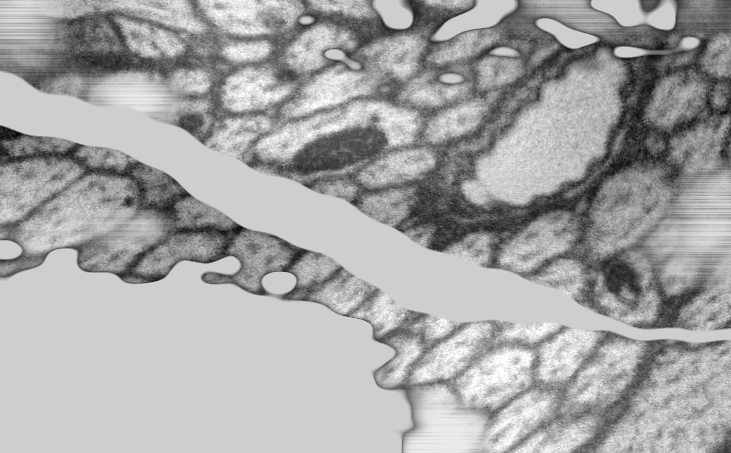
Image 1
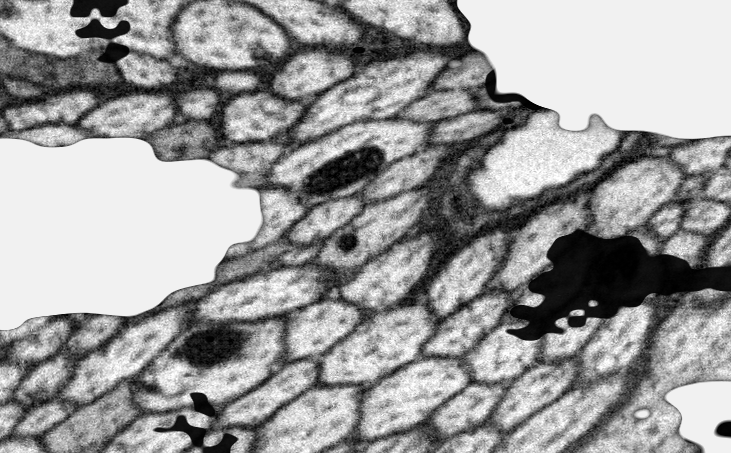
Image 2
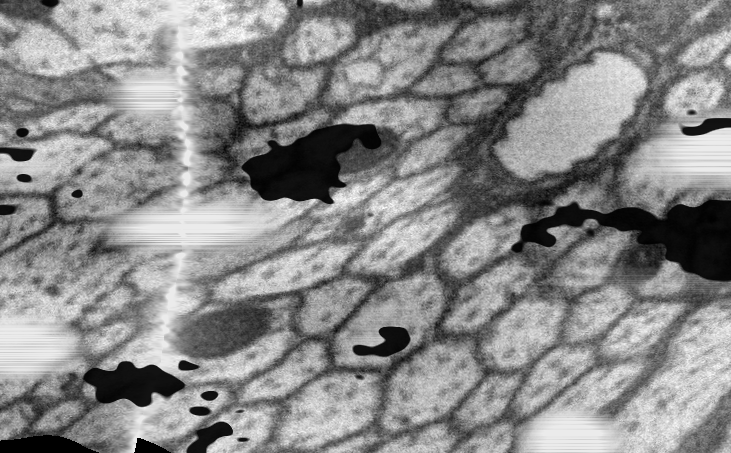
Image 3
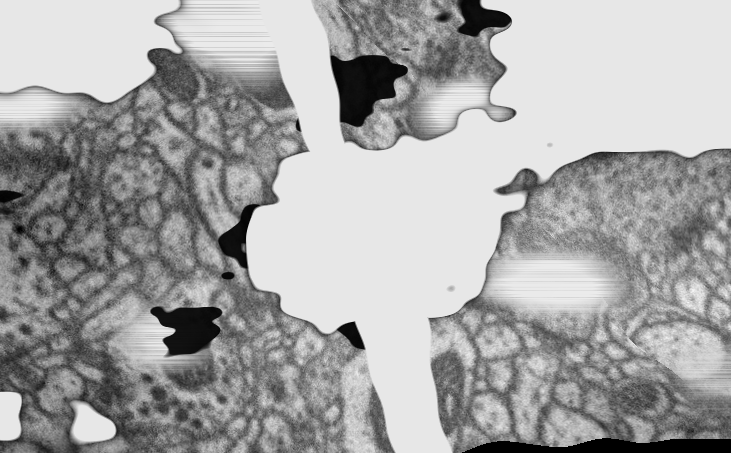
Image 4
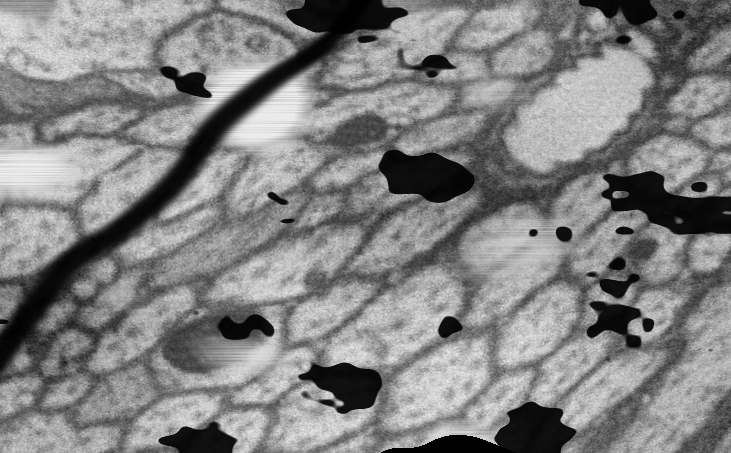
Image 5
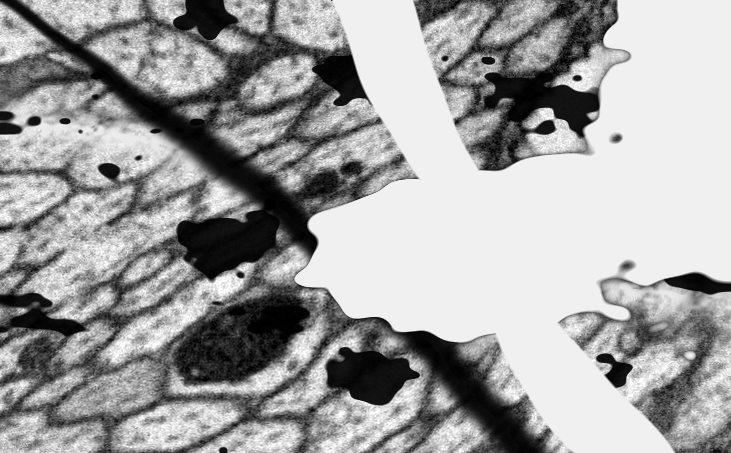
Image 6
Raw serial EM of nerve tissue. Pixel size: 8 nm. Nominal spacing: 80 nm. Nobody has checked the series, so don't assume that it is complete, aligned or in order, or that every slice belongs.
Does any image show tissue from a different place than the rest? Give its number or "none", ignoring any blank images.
4

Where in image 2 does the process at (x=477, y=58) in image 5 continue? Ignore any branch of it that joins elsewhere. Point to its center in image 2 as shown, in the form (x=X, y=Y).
(x=433, y=108)

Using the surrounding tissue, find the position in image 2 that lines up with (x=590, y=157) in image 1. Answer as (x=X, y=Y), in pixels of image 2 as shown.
(x=582, y=166)

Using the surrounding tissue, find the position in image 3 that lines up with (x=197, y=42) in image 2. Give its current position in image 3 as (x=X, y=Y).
(x=204, y=26)

